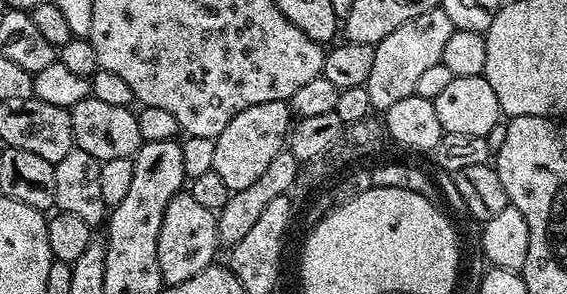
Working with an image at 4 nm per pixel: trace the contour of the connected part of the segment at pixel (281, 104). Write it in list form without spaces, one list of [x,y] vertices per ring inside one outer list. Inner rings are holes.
[[[266,101],[264,104],[247,106],[215,139],[213,170],[232,192],[246,188],[266,170],[272,158],[283,151],[291,124],[292,113],[287,101]]]

